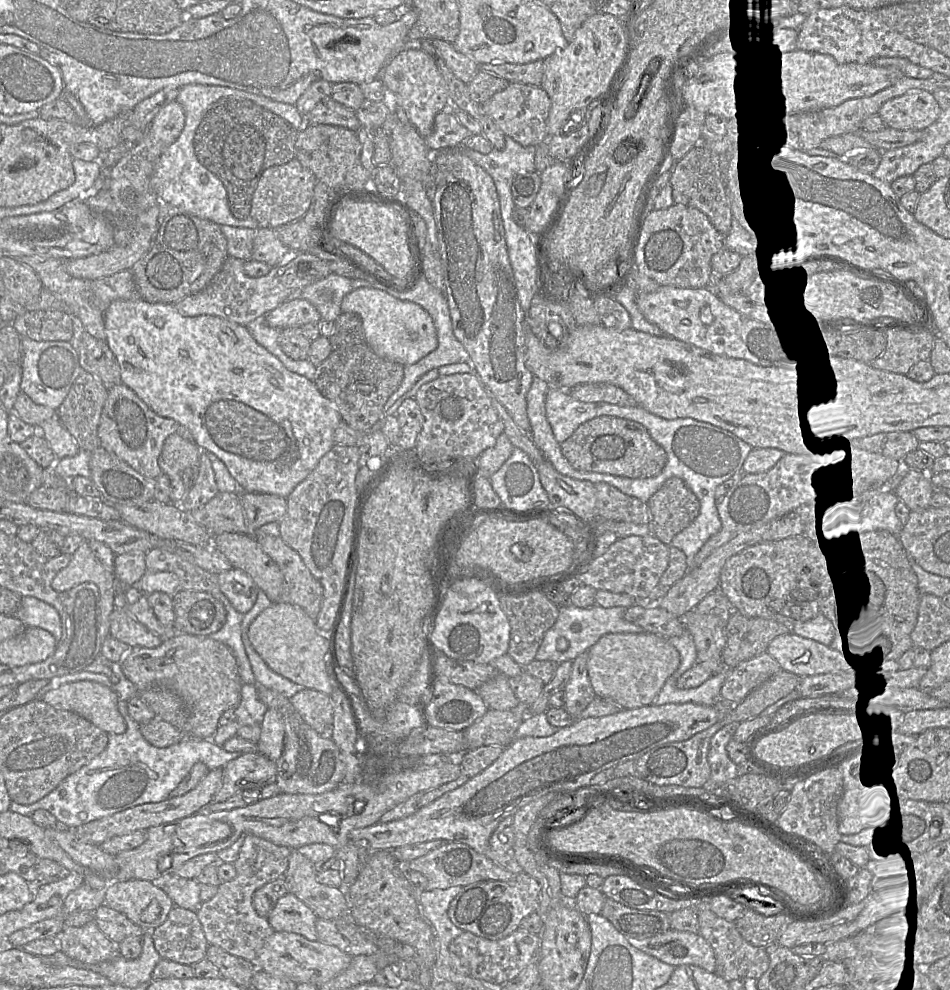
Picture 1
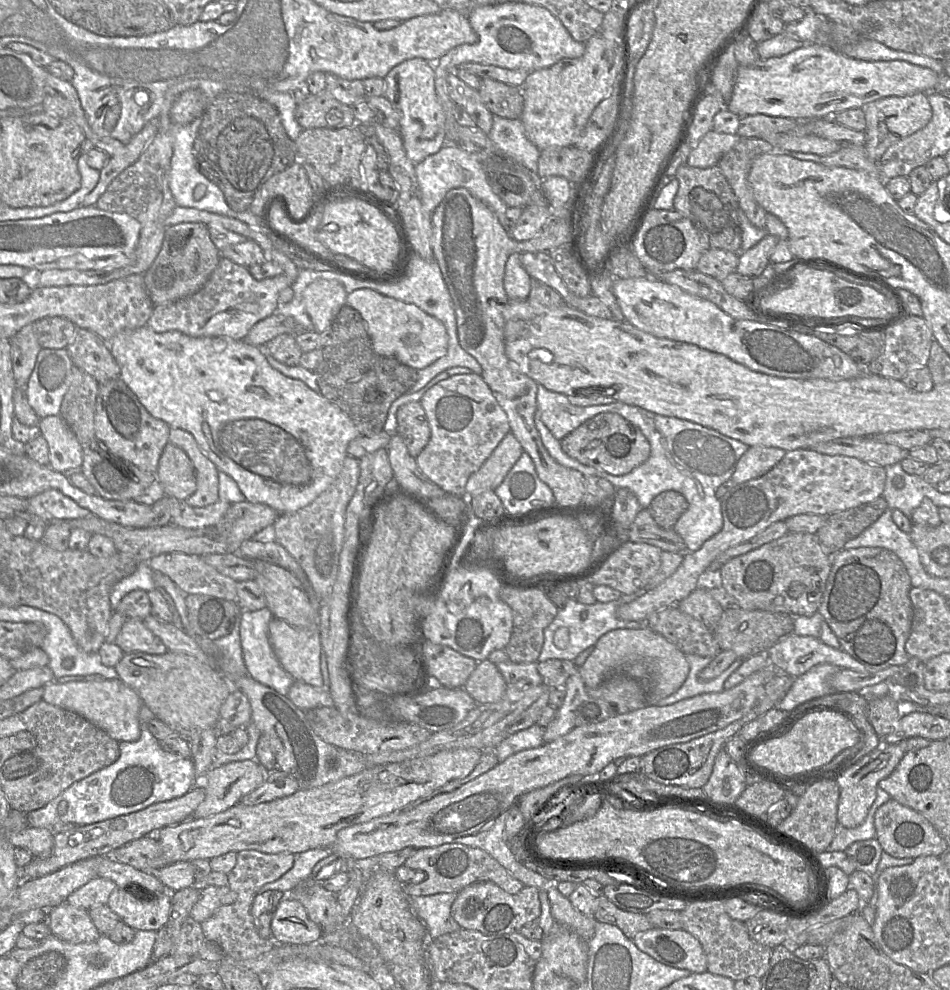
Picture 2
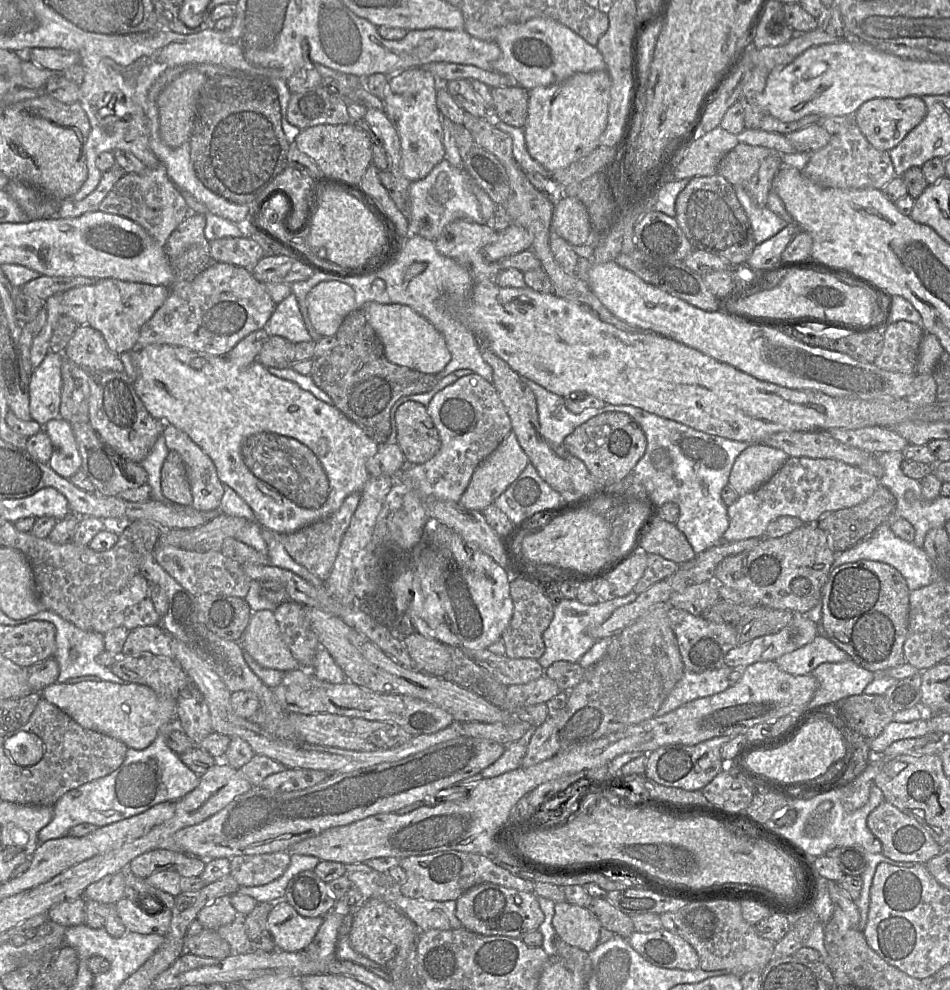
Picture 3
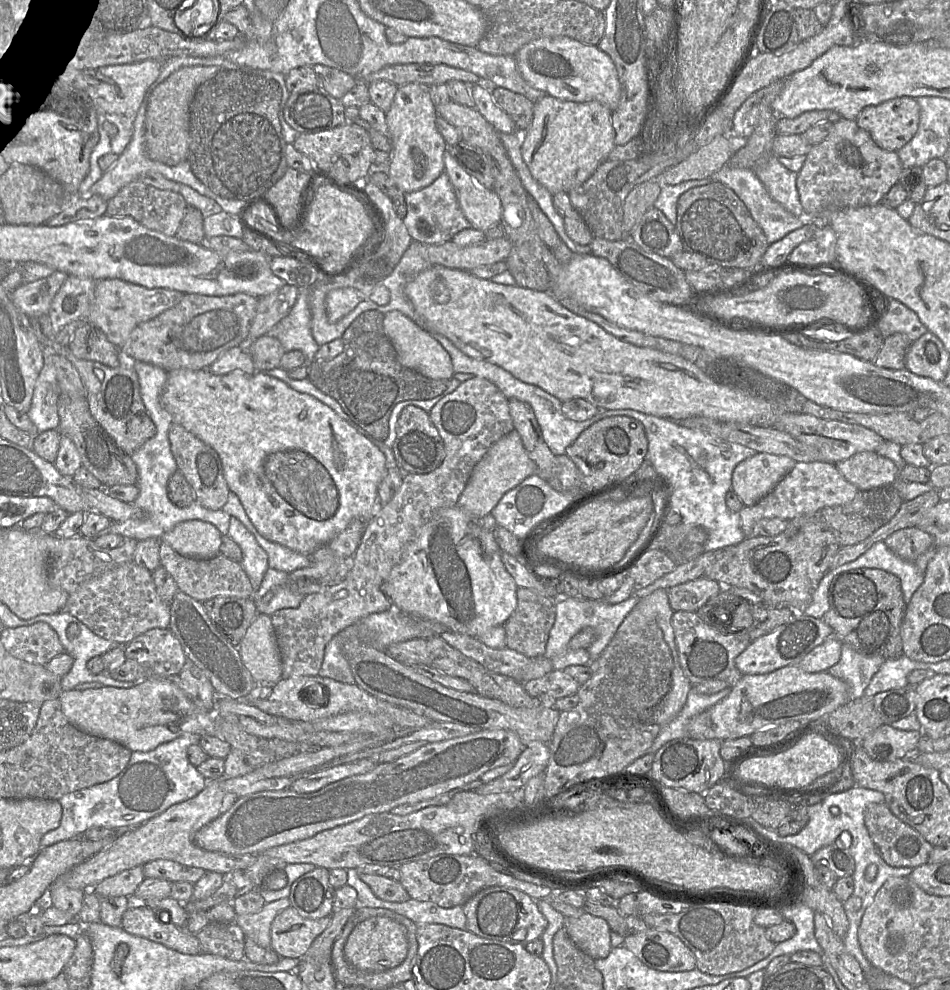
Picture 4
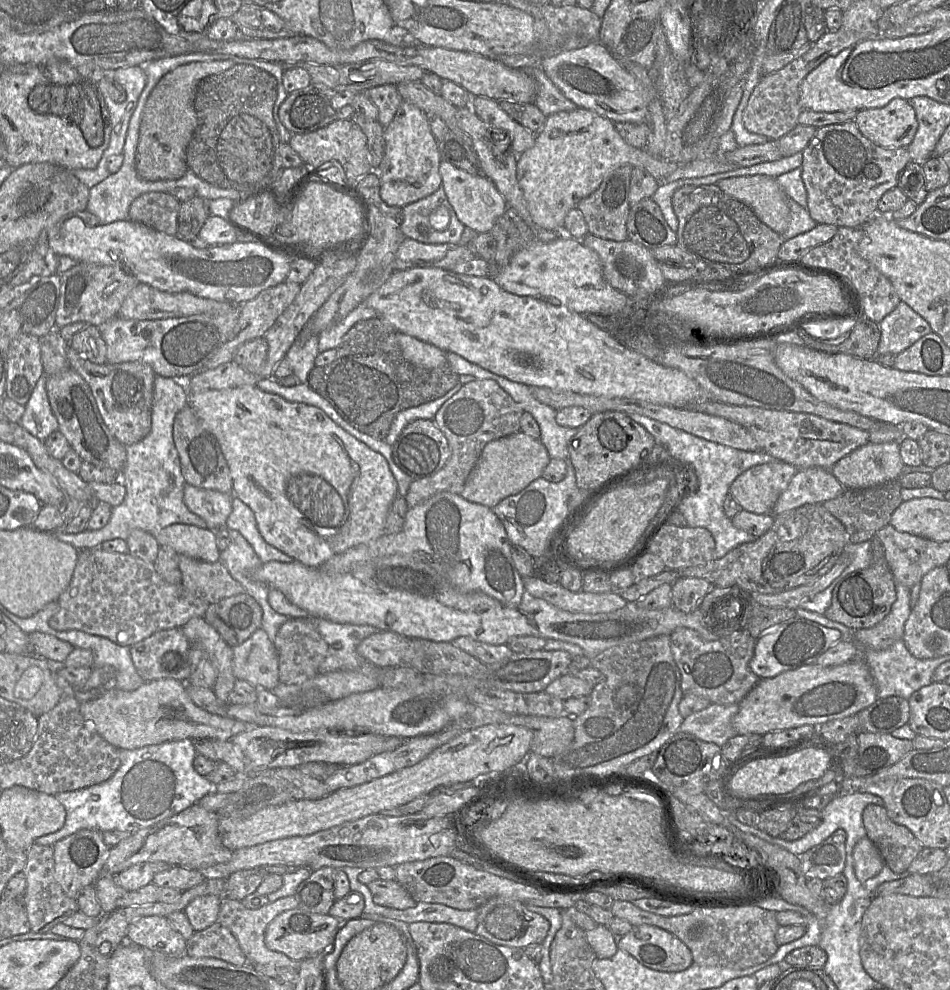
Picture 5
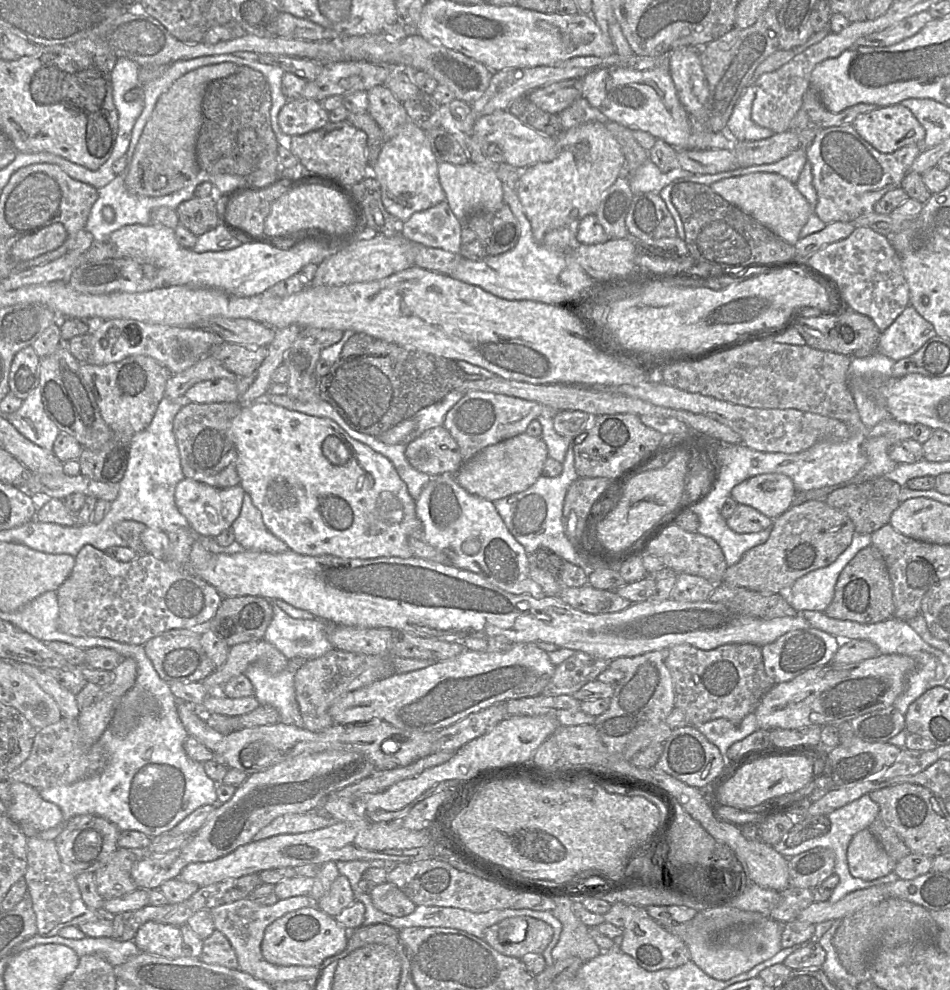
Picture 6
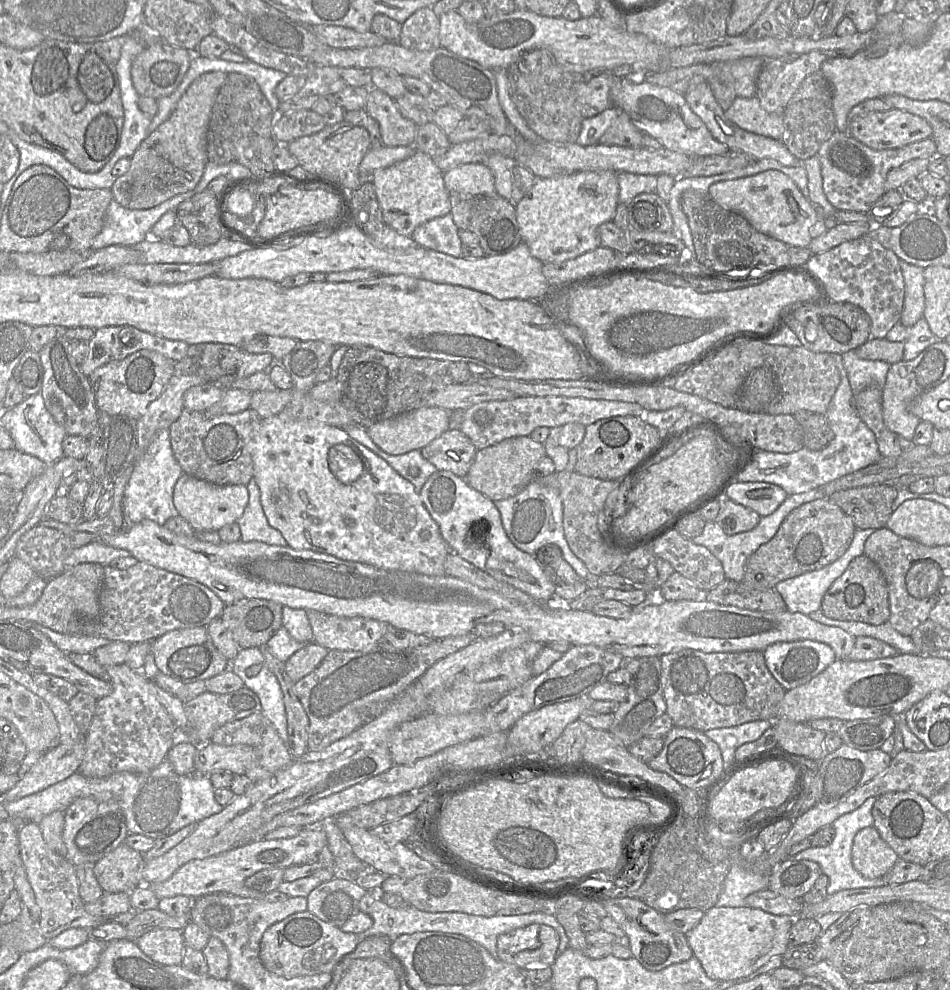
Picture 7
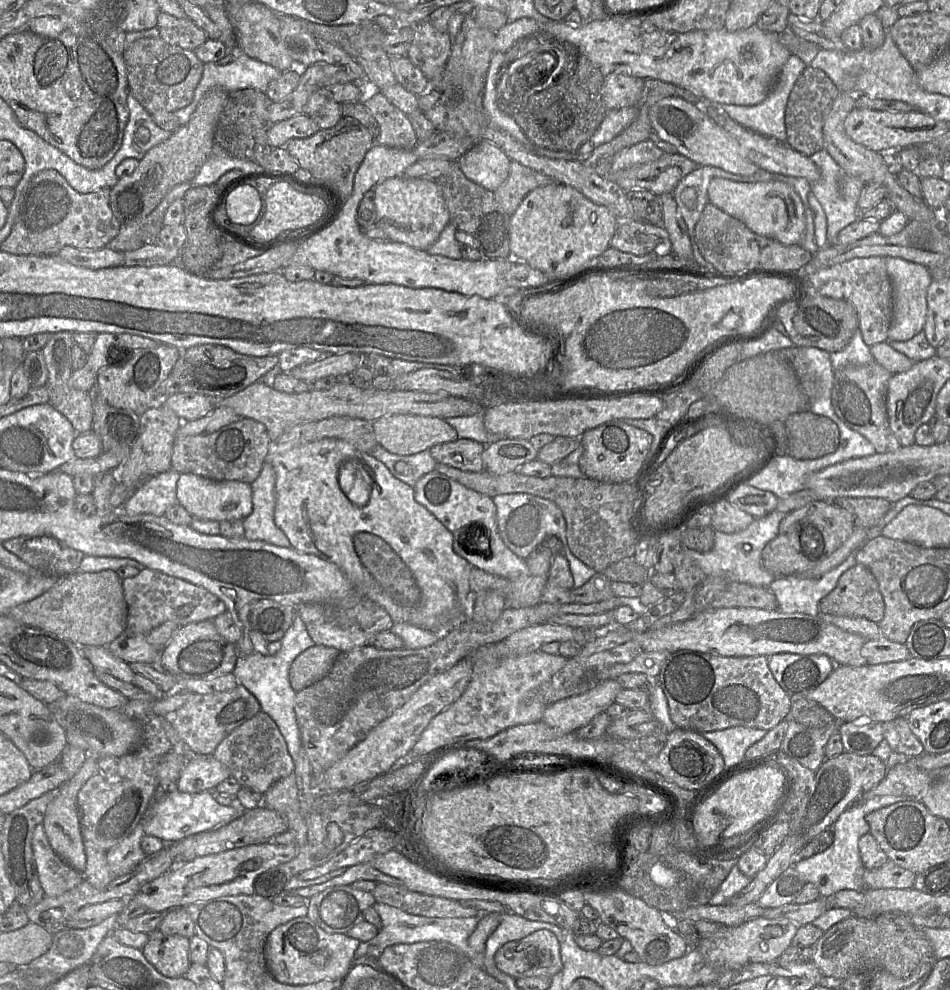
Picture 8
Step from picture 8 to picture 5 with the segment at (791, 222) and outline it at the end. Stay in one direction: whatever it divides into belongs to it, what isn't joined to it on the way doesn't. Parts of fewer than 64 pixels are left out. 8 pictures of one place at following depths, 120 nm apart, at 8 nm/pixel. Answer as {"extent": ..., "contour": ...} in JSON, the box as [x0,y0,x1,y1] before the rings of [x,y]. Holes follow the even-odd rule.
{"extent":[716,175,788,234],"contour":[[[766,175],[738,176],[722,179],[716,185],[725,194],[748,206],[774,232],[782,234],[788,228],[788,196],[775,178]]]}

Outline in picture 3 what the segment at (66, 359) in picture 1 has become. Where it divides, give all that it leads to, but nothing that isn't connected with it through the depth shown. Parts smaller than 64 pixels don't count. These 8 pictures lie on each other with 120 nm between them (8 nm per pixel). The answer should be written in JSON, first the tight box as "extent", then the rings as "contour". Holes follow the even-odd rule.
{"extent":[29,352,63,426],"contour":[[[49,352],[35,368],[29,381],[29,411],[41,426],[60,416],[63,353]]]}

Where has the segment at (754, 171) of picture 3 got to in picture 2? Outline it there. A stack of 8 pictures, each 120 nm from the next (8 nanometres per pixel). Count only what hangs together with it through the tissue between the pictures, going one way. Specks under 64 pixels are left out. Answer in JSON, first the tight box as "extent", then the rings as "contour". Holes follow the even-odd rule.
{"extent":[718,138,788,228],"contour":[[[740,138],[739,142],[718,162],[718,166],[738,200],[739,208],[745,213],[751,224],[757,228],[766,228],[767,212],[755,200],[748,181],[752,163],[763,154],[788,155],[788,153],[788,150],[774,148],[764,139]]]}

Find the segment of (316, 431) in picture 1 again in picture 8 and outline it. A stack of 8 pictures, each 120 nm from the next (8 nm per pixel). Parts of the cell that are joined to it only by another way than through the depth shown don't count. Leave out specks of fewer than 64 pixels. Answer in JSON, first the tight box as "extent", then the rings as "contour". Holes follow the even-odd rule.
{"extent":[266,438,474,632],"contour":[[[323,438],[287,451],[275,451],[275,443],[270,441],[270,450],[266,457],[276,473],[276,504],[274,522],[291,543],[291,547],[300,553],[313,554],[336,564],[364,597],[369,598],[382,607],[394,622],[404,622],[432,632],[448,632],[466,619],[471,619],[473,609],[473,594],[471,592],[469,576],[474,568],[453,550],[453,536],[451,532],[423,505],[415,500],[413,487],[397,479],[387,466],[354,445],[338,439]]]}

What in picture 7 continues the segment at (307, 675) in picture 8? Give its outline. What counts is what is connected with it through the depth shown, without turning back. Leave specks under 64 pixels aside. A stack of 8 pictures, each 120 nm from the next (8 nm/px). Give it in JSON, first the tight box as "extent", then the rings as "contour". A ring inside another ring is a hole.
{"extent":[285,642,329,683],"contour":[[[315,642],[296,651],[285,663],[285,671],[293,683],[311,673],[328,654],[329,650]]]}

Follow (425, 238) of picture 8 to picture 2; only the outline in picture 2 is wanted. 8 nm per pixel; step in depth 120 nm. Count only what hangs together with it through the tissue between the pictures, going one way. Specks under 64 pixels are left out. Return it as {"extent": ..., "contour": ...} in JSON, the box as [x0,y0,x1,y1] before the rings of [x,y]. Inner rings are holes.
{"extent":[384,58,447,164],"contour":[[[422,58],[405,60],[393,67],[384,80],[384,96],[400,115],[399,133],[406,154],[414,164],[418,164],[447,144],[446,118],[435,91],[434,64]]]}

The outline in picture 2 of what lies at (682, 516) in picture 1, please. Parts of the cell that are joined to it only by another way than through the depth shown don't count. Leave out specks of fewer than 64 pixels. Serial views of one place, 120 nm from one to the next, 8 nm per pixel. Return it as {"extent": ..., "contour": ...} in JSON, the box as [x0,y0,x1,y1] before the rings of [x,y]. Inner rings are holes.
{"extent":[647,490,689,529],"contour":[[[667,490],[655,496],[647,509],[659,526],[672,529],[688,506],[689,503],[683,494]]]}

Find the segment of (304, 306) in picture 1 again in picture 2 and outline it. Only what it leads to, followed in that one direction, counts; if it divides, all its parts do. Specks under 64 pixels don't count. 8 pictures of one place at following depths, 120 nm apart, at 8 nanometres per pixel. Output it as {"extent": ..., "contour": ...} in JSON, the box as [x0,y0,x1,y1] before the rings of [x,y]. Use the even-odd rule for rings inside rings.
{"extent":[244,312,306,347],"contour":[[[275,312],[256,323],[244,340],[251,345],[261,347],[280,334],[290,333],[296,336],[300,332],[306,331],[298,329],[298,324],[293,317]]]}

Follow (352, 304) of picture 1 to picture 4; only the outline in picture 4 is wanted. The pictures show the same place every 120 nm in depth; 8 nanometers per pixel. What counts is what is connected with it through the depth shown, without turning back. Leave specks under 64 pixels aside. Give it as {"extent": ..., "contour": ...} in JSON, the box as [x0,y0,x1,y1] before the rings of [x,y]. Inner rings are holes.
{"extent":[383,310,454,379],"contour":[[[393,310],[384,314],[383,328],[392,342],[400,364],[432,379],[451,379],[454,375],[449,353],[417,322],[400,311]]]}

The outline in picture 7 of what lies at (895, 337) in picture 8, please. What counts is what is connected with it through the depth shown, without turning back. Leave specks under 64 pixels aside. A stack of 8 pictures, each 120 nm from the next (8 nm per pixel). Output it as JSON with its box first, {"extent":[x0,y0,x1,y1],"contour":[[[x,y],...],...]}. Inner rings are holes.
{"extent":[899,259,925,327],"contour":[[[901,259],[899,265],[905,286],[904,306],[899,322],[909,327],[923,317],[925,309],[924,268],[911,265]]]}

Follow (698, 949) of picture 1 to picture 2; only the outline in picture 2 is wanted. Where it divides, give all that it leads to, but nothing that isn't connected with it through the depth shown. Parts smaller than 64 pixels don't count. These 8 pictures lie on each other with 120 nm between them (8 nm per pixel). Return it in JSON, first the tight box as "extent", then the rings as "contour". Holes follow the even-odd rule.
{"extent":[633,928,707,973],"contour":[[[652,928],[633,938],[637,948],[656,961],[691,973],[707,971],[707,958],[700,942],[684,929]]]}

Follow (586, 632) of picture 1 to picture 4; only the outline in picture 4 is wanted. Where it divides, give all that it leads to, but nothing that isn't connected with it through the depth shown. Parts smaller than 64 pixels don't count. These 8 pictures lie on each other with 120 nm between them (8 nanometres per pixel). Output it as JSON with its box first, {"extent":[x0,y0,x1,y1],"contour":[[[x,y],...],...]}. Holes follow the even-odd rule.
{"extent":[544,595,641,670],"contour":[[[631,595],[627,600],[617,604],[610,604],[603,599],[592,600],[581,596],[569,597],[556,604],[556,618],[549,632],[544,657],[548,658],[553,670],[563,670],[570,665],[588,665],[596,660],[608,646],[619,626],[630,611],[639,603],[641,598]],[[585,627],[592,627],[597,631],[597,639],[586,649],[571,650],[569,641]]]}

